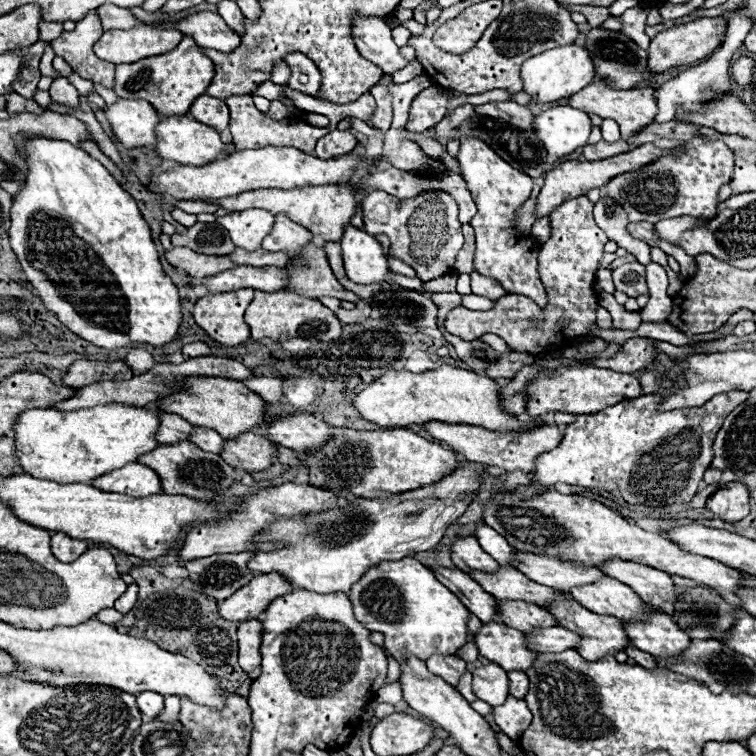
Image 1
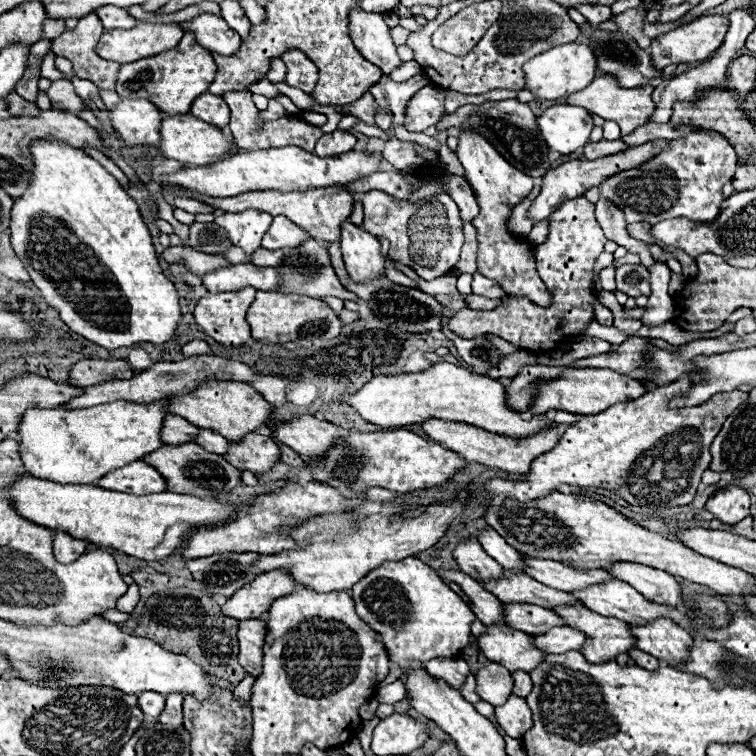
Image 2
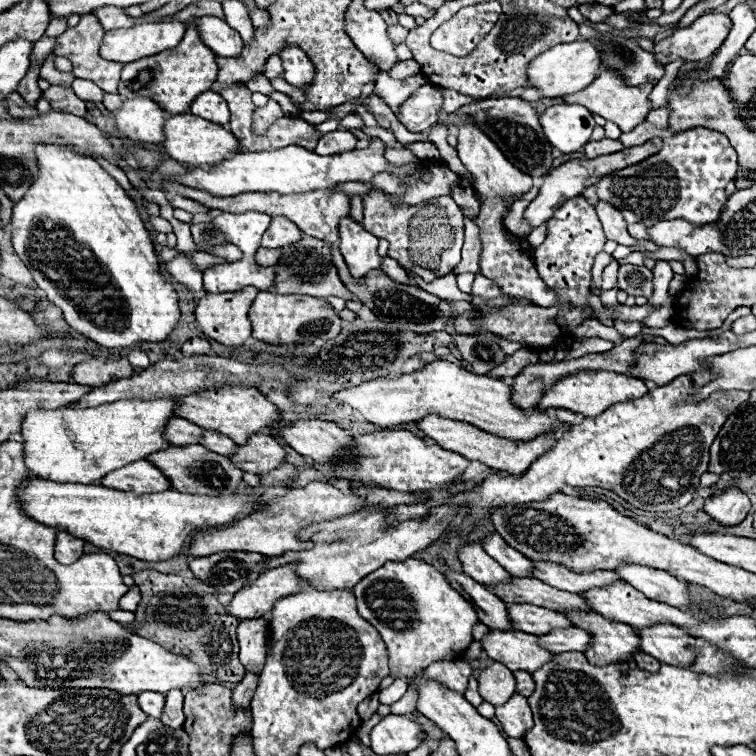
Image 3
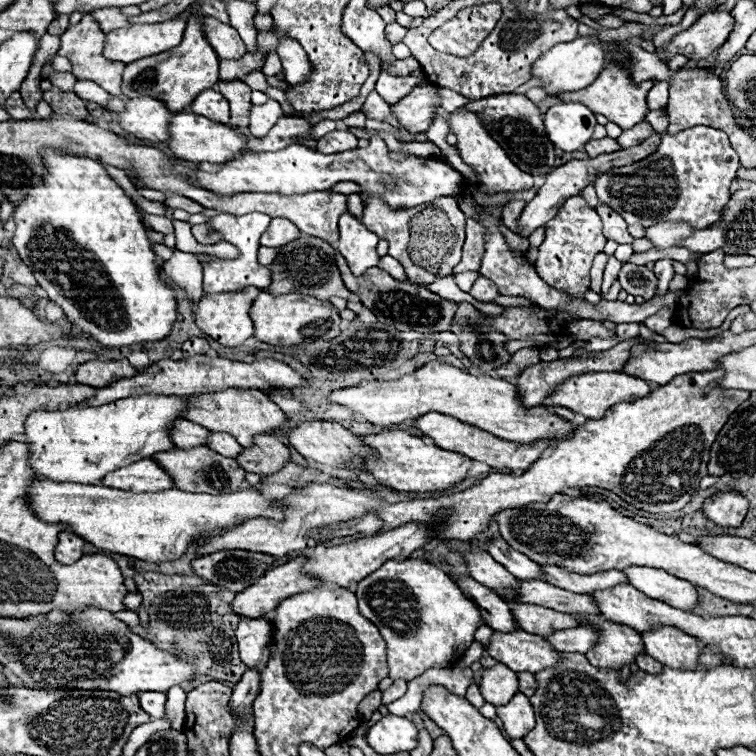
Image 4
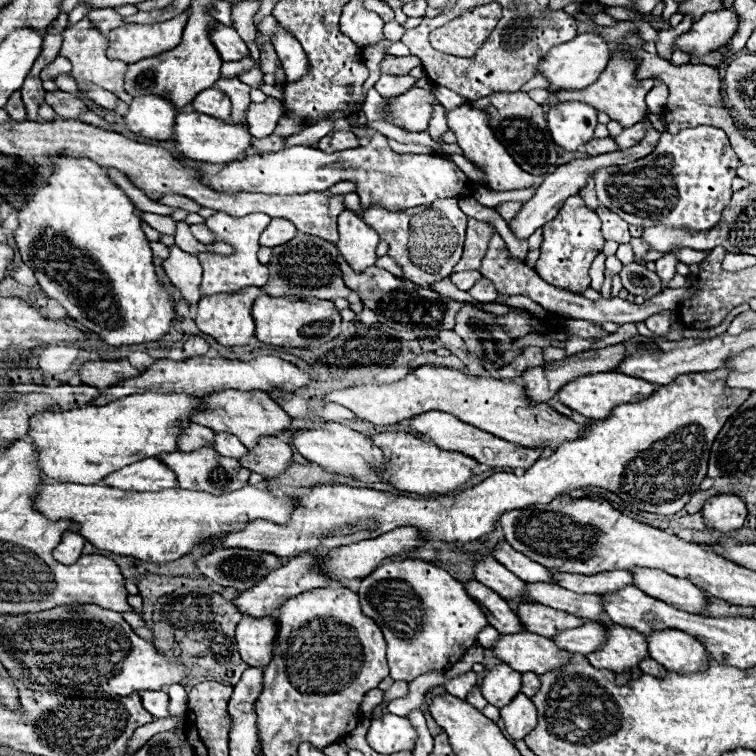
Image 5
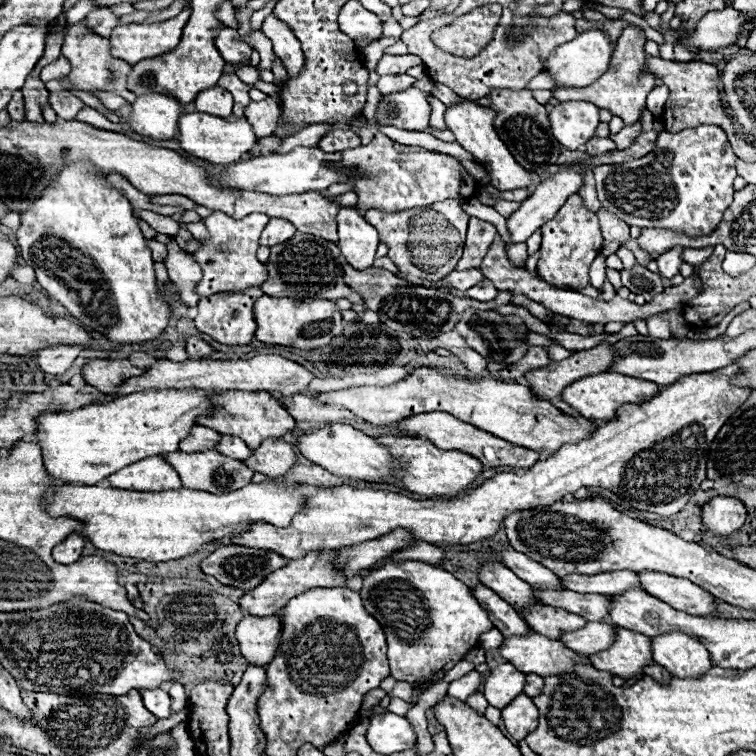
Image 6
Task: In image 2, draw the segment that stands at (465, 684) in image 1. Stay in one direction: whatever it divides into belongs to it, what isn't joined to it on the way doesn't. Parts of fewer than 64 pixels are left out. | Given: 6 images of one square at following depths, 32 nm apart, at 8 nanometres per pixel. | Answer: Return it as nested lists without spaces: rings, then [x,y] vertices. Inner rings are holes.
[[[470,674],[470,676],[466,676],[466,684],[462,686],[462,696],[468,700],[468,702],[480,702],[480,696],[476,694],[476,680],[474,680],[474,676]]]

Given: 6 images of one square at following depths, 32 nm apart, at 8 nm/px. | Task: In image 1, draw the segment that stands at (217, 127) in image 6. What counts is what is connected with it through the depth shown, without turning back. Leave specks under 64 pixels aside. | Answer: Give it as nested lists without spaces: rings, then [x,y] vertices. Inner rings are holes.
[[[186,114],[186,116],[166,116],[156,126],[156,136],[158,136],[158,144],[156,144],[158,156],[162,156],[164,160],[176,160],[176,162],[186,164],[186,166],[210,164],[210,162],[222,158],[220,154],[224,154],[226,146],[228,146],[226,142],[222,142],[220,134],[214,128],[198,122],[190,114]]]

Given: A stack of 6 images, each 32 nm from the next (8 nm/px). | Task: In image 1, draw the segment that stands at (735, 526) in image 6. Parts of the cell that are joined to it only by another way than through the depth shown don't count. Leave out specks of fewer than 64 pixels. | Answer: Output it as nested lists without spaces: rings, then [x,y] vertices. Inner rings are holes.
[[[740,482],[728,484],[708,498],[706,508],[724,522],[740,522],[740,518],[744,518],[750,510],[748,490]]]

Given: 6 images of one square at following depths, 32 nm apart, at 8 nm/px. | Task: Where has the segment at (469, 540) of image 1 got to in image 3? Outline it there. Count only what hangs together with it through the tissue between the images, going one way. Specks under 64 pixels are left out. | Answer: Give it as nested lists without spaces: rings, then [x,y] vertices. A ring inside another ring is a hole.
[[[468,544],[458,550],[464,572],[484,586],[496,586],[500,582],[512,582],[512,576],[490,558],[480,544]]]

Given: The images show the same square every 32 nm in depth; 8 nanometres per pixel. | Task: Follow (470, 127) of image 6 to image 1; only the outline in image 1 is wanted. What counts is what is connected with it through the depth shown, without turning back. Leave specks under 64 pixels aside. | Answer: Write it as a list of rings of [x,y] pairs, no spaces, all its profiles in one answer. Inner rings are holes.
[[[464,138],[460,142],[458,160],[462,166],[462,176],[468,184],[468,190],[472,192],[472,198],[478,206],[478,214],[470,220],[474,232],[476,232],[476,272],[498,280],[508,294],[522,294],[534,300],[538,306],[546,306],[546,290],[538,278],[538,244],[512,228],[514,222],[514,210],[528,200],[532,190],[532,178],[524,172],[512,168],[508,162],[504,162],[484,140],[480,138]]]

